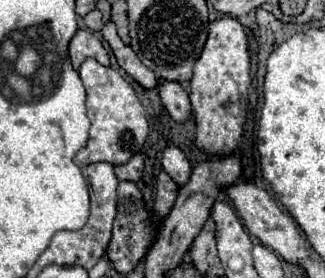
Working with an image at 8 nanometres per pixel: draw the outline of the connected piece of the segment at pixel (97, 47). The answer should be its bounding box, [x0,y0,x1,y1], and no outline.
[70,29,110,69]

